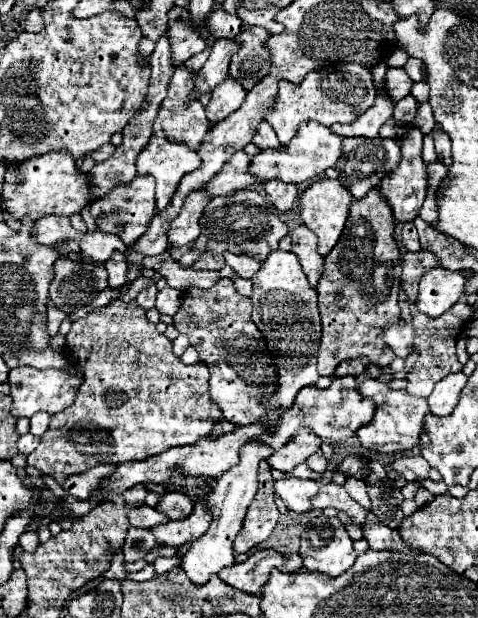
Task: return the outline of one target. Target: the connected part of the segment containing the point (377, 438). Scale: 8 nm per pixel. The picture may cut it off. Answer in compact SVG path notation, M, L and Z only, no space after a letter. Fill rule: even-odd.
M375 378L365 380L359 386L359 392L367 398L373 400L375 404L375 414L369 424L361 426L357 430L357 438L361 446L375 450L375 452L385 452L385 454L399 454L407 450L415 450L419 444L419 432L423 426L423 418L429 412L429 404L425 398L417 398L409 394L407 390L391 390L385 382L379 382Z

